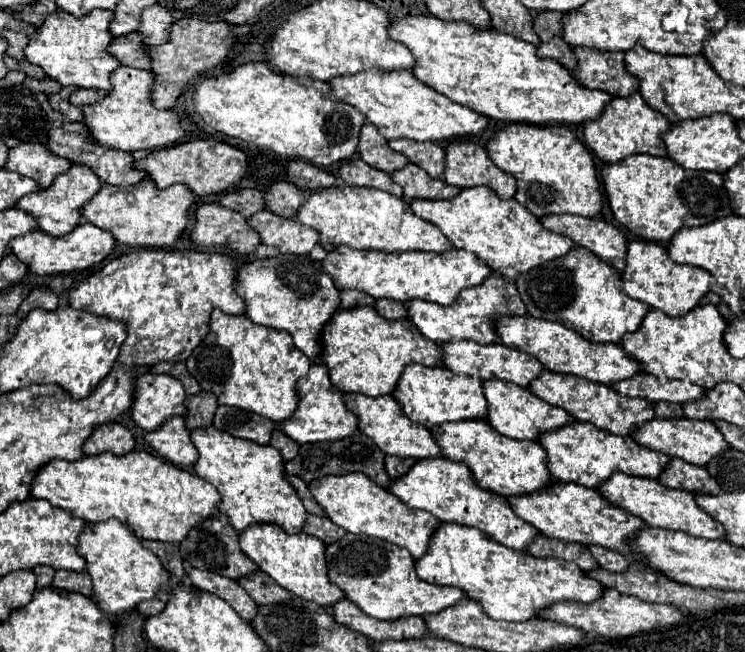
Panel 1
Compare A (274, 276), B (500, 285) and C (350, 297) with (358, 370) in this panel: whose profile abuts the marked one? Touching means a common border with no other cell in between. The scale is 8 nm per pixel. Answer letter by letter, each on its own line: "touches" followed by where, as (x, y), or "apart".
A: touches (321, 332)
B: touches (420, 333)
C: touches (355, 307)

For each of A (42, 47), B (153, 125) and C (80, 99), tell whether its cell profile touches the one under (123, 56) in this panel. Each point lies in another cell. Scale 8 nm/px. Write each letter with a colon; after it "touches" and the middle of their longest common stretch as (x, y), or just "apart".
A: touches (110, 53)
B: touches (133, 67)
C: apart

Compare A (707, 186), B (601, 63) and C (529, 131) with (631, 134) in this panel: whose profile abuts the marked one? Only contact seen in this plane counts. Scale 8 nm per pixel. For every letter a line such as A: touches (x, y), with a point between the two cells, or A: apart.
A: touches (634, 154)
B: touches (625, 96)
C: touches (587, 148)

